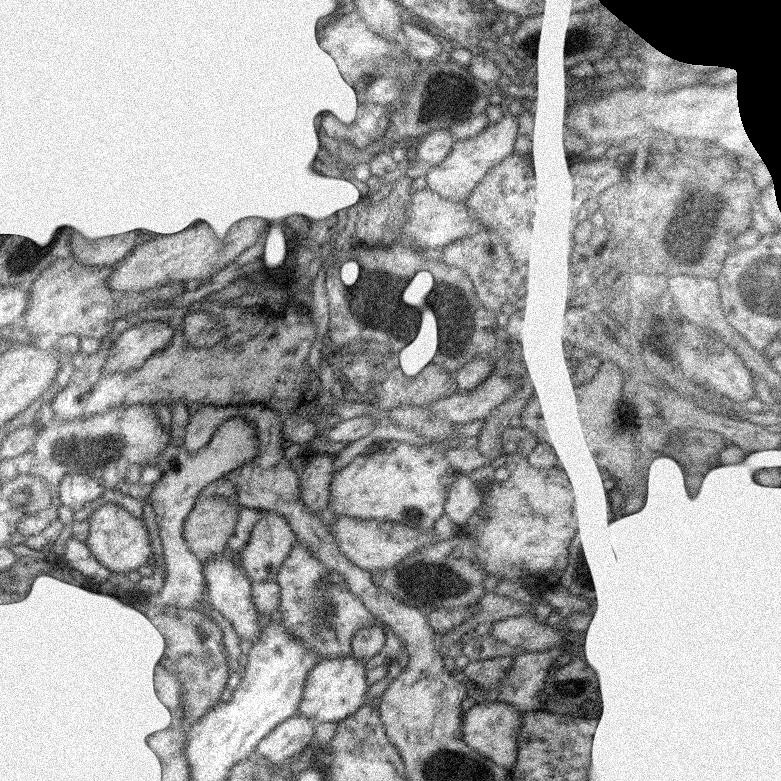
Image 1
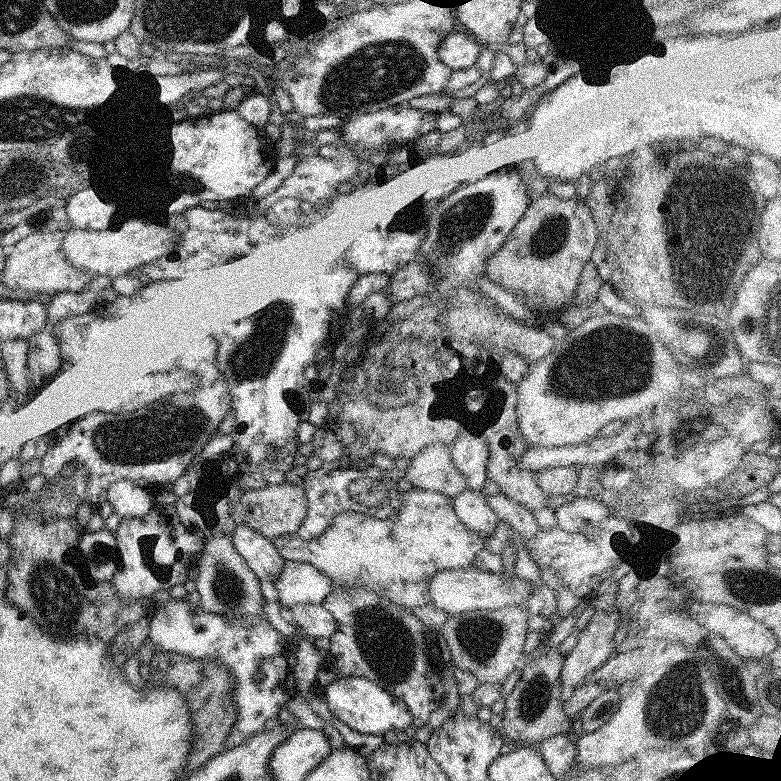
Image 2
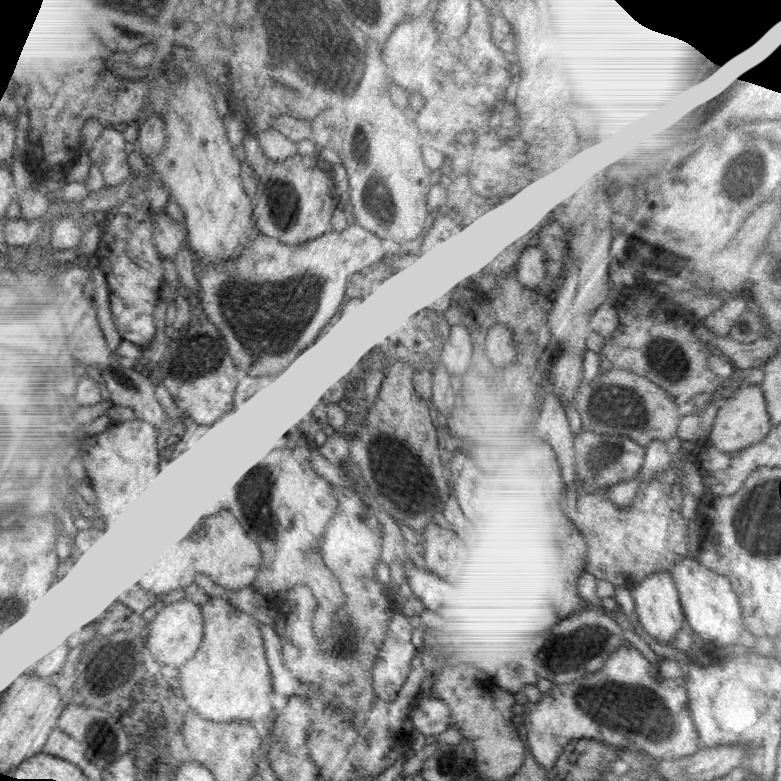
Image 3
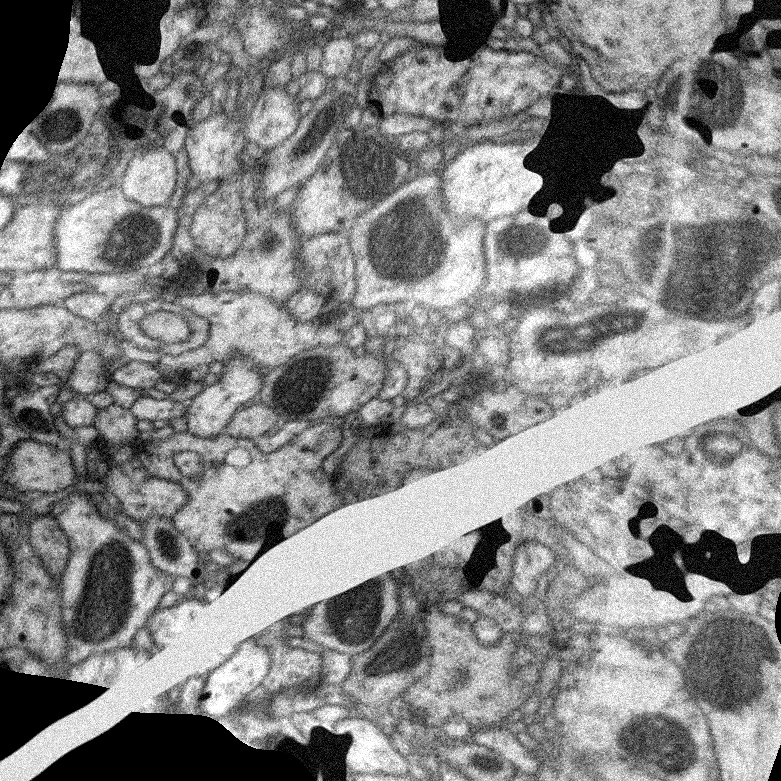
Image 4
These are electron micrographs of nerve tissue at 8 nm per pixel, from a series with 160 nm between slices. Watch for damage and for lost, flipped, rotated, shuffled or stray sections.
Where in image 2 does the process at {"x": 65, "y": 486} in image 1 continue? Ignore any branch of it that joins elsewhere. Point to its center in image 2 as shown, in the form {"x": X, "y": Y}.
{"x": 127, "y": 499}

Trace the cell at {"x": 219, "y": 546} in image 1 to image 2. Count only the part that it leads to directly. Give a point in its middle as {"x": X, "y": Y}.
{"x": 271, "y": 512}

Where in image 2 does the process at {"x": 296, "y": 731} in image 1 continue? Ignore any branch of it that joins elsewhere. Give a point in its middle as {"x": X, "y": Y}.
{"x": 292, "y": 762}

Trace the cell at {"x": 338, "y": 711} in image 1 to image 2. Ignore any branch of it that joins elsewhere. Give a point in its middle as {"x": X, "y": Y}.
{"x": 363, "y": 705}

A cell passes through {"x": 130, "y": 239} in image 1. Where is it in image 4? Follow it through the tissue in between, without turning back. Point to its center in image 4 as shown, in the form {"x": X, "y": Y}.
{"x": 153, "y": 178}

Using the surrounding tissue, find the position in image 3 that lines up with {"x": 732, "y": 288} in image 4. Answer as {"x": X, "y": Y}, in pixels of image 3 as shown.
{"x": 325, "y": 27}

